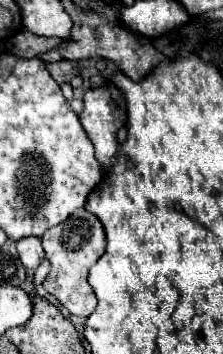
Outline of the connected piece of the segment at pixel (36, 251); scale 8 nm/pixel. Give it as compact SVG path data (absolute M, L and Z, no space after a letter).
M25 237L25 239L19 239L17 241L17 251L19 251L19 259L25 267L29 269L37 269L43 259L45 259L45 253L43 253L43 247L41 247L41 239L39 237Z

